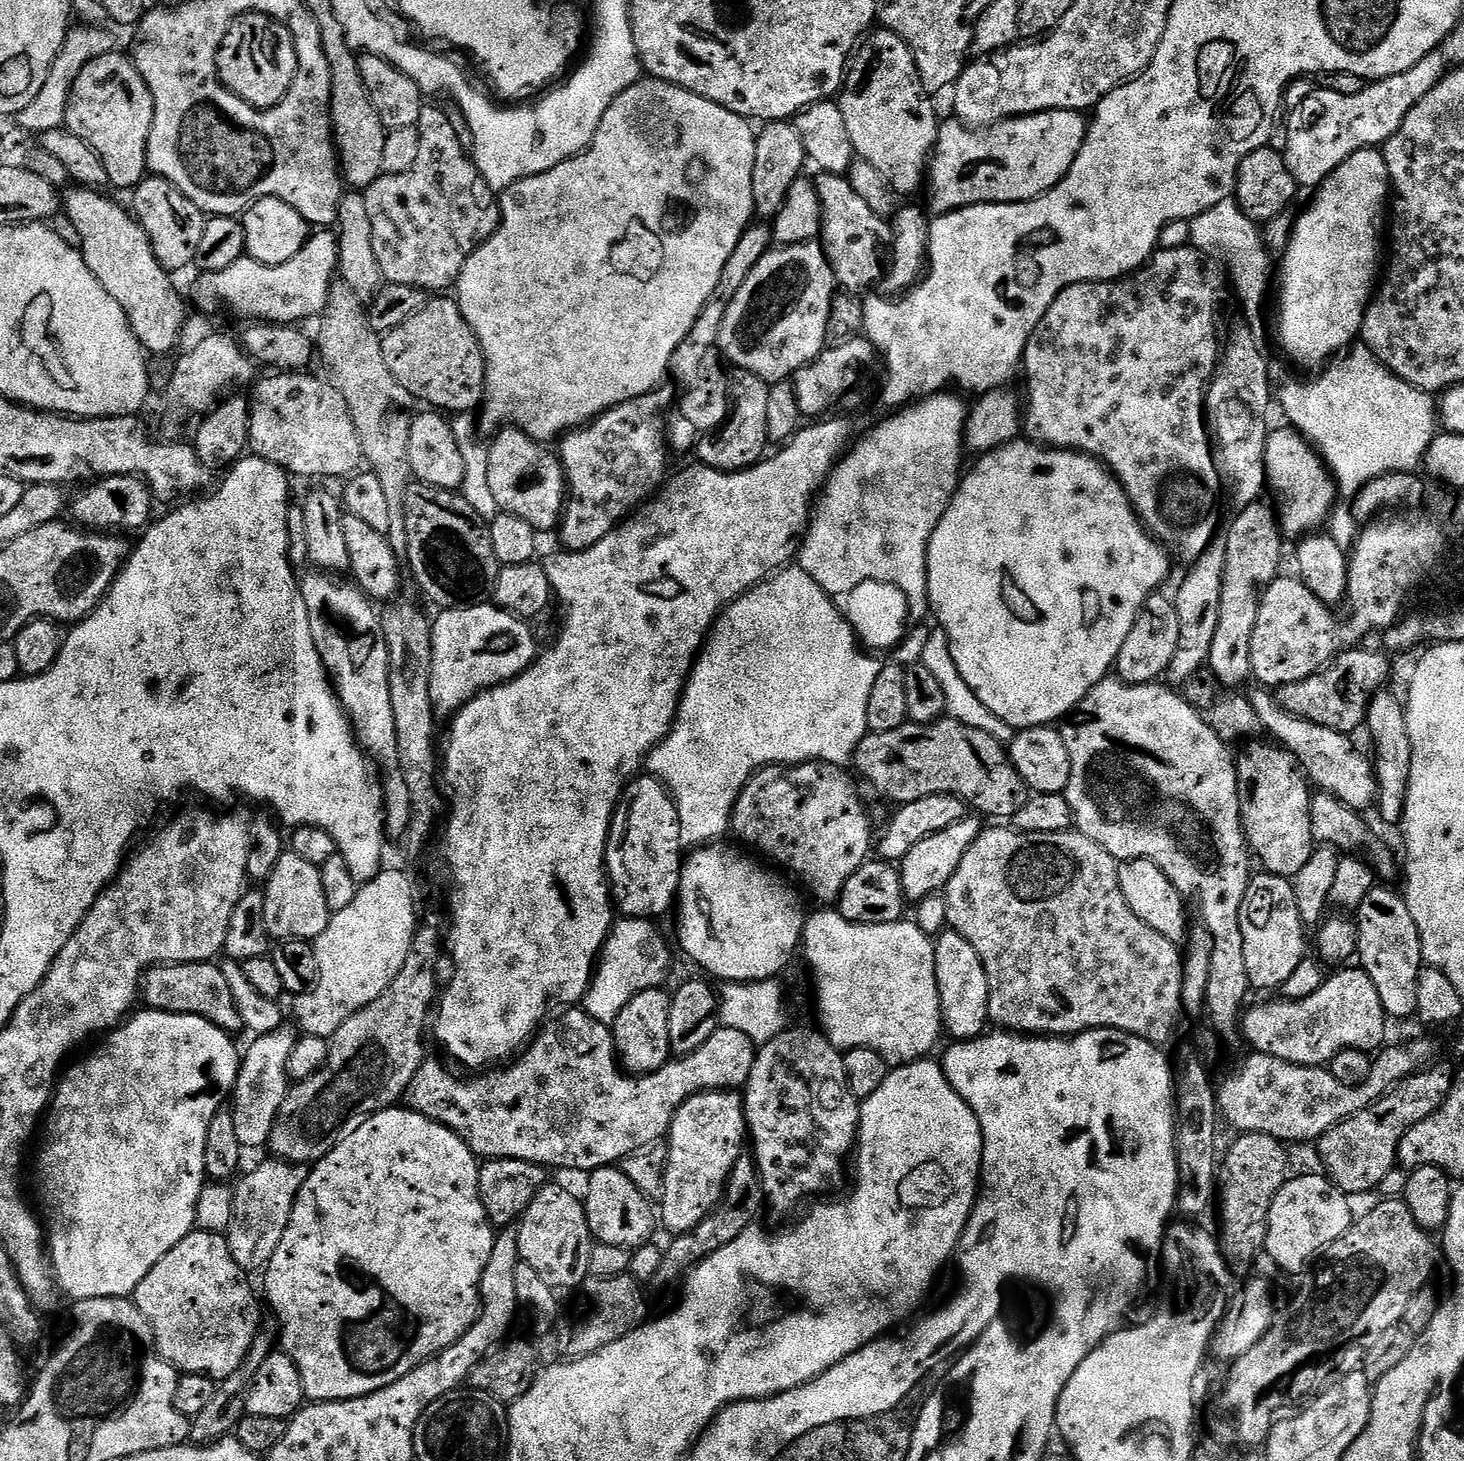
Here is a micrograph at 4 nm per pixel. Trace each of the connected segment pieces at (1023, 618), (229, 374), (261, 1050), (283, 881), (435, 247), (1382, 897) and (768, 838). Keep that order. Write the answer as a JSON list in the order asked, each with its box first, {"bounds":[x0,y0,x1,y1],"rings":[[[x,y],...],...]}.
[{"bounds":[928,438,1168,729],"rings":[[[1020,438],[1015,442],[1009,442],[1001,445],[1000,448],[994,448],[991,452],[985,452],[979,457],[980,460],[972,469],[963,473],[960,485],[957,486],[956,492],[952,496],[952,501],[948,504],[948,509],[942,514],[942,518],[938,522],[938,526],[934,530],[934,534],[928,543],[928,603],[931,611],[936,611],[939,627],[943,628],[948,636],[948,641],[952,644],[952,657],[958,666],[959,672],[962,674],[964,683],[968,684],[976,692],[976,697],[982,701],[985,706],[991,710],[1001,720],[1009,725],[1016,724],[1017,729],[1035,728],[1037,726],[1048,726],[1052,720],[1060,720],[1068,711],[1075,709],[1086,698],[1086,694],[1105,676],[1113,671],[1114,665],[1120,659],[1120,651],[1122,650],[1122,642],[1126,642],[1126,634],[1130,634],[1130,626],[1134,626],[1134,622],[1138,618],[1138,614],[1142,610],[1142,606],[1146,602],[1146,598],[1151,596],[1153,592],[1161,587],[1160,583],[1168,576],[1168,556],[1163,552],[1165,549],[1154,539],[1151,532],[1140,522],[1139,516],[1136,515],[1136,509],[1132,507],[1132,503],[1128,500],[1127,494],[1120,481],[1112,475],[1111,471],[1095,455],[1081,454],[1076,450],[1057,446],[1041,446],[1036,442],[1029,442],[1027,439]]]},{"bounds":[168,332,253,413],"rings":[[[212,332],[209,336],[202,337],[172,368],[172,377],[168,380],[169,410],[207,413],[221,399],[220,391],[227,384],[253,379],[251,359],[253,360],[253,357],[241,347],[235,335]]]},{"bounds":[230,1026,290,1149],"rings":[[[277,1026],[270,1034],[260,1034],[243,1053],[240,1061],[240,1073],[236,1079],[236,1087],[231,1089],[232,1105],[230,1111],[234,1118],[234,1131],[238,1134],[238,1142],[245,1149],[260,1148],[272,1139],[272,1127],[280,1113],[282,1102],[290,1087],[288,1074],[289,1045],[283,1044],[288,1032],[284,1026]]]},{"bounds":[262,850,330,938],"rings":[[[285,850],[268,875],[262,891],[266,902],[266,922],[273,933],[280,932],[276,934],[281,937],[315,938],[326,930],[330,917],[326,890],[322,888],[322,874],[313,860],[307,860],[298,852]]]},{"bounds":[363,106,500,288],"rings":[[[425,106],[418,121],[420,141],[414,164],[401,172],[382,174],[371,186],[363,189],[366,214],[370,214],[370,230],[374,252],[385,281],[428,288],[448,288],[455,285],[464,263],[479,244],[483,244],[500,226],[500,201],[497,193],[476,169],[469,149],[459,142],[443,107]]]},{"bounds":[1358,883,1425,1014],"rings":[[[1377,883],[1376,887],[1366,894],[1366,898],[1358,907],[1358,923],[1360,925],[1360,950],[1359,959],[1362,961],[1364,971],[1368,972],[1372,981],[1378,986],[1378,992],[1382,998],[1382,1006],[1385,1012],[1395,1014],[1395,1012],[1417,1011],[1419,1002],[1419,976],[1422,965],[1425,963],[1424,947],[1420,937],[1421,921],[1417,913],[1412,911],[1412,905],[1403,895],[1399,896],[1392,888],[1387,888],[1387,883]]]},{"bounds":[730,758,874,906],"rings":[[[820,758],[790,764],[765,764],[756,770],[740,792],[730,821],[731,831],[736,831],[745,840],[745,845],[753,844],[757,853],[773,856],[794,875],[801,876],[824,906],[839,901],[850,874],[869,859],[874,844],[874,832],[872,836],[872,824],[868,821],[864,800],[846,769]]]}]

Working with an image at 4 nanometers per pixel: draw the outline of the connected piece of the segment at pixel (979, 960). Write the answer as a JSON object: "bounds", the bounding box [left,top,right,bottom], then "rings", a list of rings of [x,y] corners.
{"bounds":[934,930,991,1039],"rings":[[[945,930],[935,937],[934,943],[936,945],[936,977],[939,980],[939,994],[940,1004],[944,1014],[944,1022],[947,1031],[952,1032],[957,1039],[971,1039],[976,1035],[981,1035],[985,1031],[985,1024],[989,1021],[989,1000],[991,998],[991,975],[989,965],[984,963],[983,957],[980,956],[979,951],[967,938],[964,937],[963,933],[957,930]]]}

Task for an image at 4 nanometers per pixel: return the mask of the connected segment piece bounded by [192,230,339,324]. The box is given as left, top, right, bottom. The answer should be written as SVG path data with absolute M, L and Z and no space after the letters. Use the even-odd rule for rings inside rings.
M313 231L302 250L282 264L269 265L252 256L243 256L217 270L208 270L192 286L192 298L196 305L214 309L223 300L232 309L248 315L248 318L263 319L273 323L295 323L308 316L321 315L329 296L330 288L339 265L339 239L332 231Z

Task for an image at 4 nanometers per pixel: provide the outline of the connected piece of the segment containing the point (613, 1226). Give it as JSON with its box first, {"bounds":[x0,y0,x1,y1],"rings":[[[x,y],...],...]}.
{"bounds":[583,1166,658,1246],"rings":[[[600,1166],[588,1180],[588,1193],[583,1193],[584,1212],[593,1237],[605,1244],[640,1246],[653,1239],[652,1231],[658,1228],[658,1216],[654,1204],[647,1200],[645,1189],[620,1166]]]}

